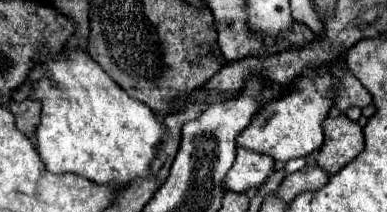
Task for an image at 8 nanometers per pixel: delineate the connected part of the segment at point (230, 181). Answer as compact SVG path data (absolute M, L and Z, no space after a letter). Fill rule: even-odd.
M238 148L234 166L224 180L224 188L232 192L246 192L250 188L258 188L272 174L274 162L276 160L266 154Z

